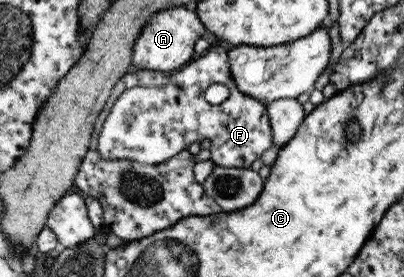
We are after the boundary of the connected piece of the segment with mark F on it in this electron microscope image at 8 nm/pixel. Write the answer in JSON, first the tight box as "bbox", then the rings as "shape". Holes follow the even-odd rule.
{"bbox":[96,47,271,169],"shape":[[[209,47],[205,54],[199,58],[192,58],[178,71],[168,74],[168,77],[169,82],[165,86],[157,88],[134,86],[124,90],[113,103],[99,129],[97,139],[96,149],[103,160],[124,158],[141,164],[154,165],[175,157],[175,154],[187,148],[192,142],[199,143],[207,138],[210,142],[210,159],[215,165],[249,169],[251,162],[257,160],[263,151],[271,146],[271,129],[266,105],[237,90],[234,79],[231,78],[226,51],[223,48]],[[210,84],[224,84],[227,87],[228,96],[221,103],[211,105],[203,99],[203,91]]]}

